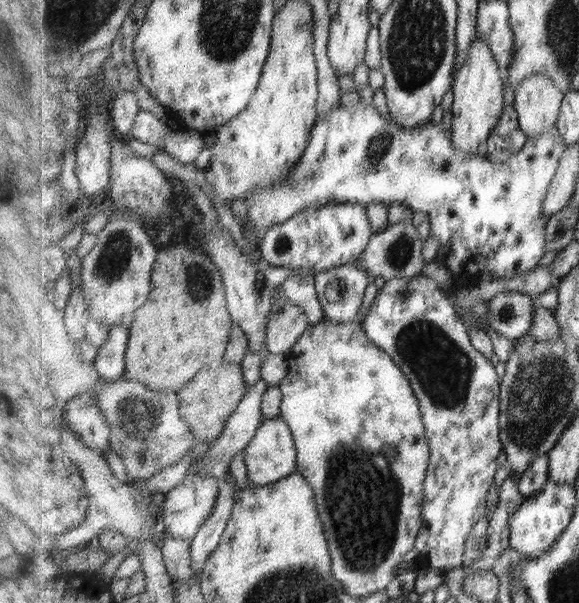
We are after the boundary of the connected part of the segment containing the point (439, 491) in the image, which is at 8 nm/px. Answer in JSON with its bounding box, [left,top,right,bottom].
[360,275,503,575]

